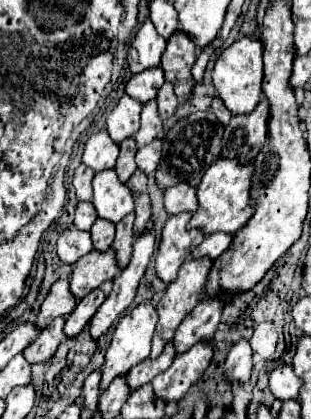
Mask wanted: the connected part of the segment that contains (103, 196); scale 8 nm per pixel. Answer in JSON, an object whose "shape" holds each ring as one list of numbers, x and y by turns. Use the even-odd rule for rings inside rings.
{"shape":[[113,169,101,171,93,177,93,207,97,217,111,223,119,223,125,215,133,213,133,195,127,185,117,179]]}

